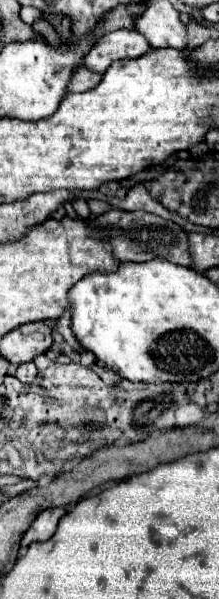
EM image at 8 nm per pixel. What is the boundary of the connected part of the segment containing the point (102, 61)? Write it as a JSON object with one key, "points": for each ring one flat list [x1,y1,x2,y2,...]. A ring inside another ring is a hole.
{"points":[[117,29,103,35,83,57,83,67,105,73,117,59,137,59,149,51,149,41,135,29]]}

